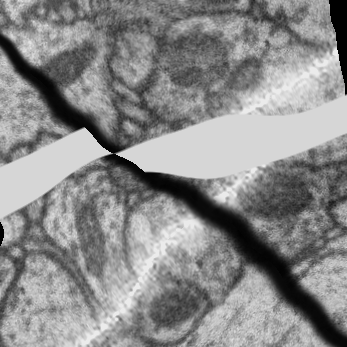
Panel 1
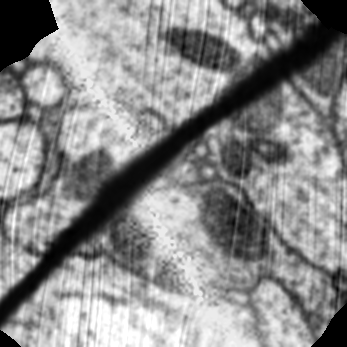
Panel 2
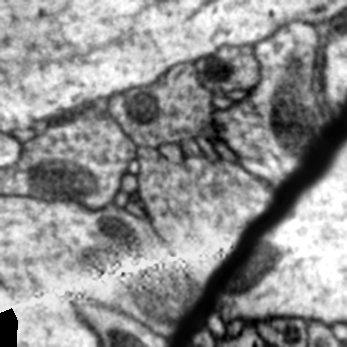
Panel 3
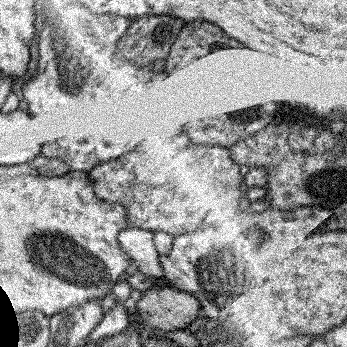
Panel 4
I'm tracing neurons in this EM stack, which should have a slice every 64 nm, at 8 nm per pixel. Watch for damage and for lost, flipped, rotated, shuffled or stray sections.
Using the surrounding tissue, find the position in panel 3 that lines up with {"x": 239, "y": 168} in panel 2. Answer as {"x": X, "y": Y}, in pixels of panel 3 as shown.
{"x": 101, "y": 226}

